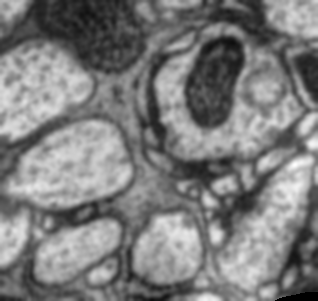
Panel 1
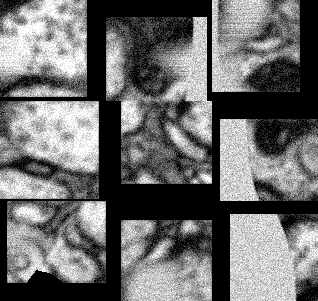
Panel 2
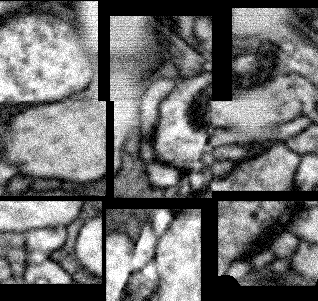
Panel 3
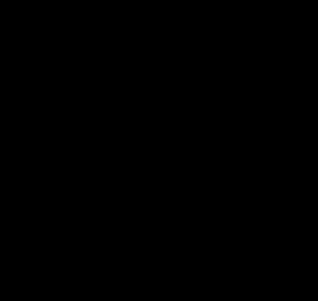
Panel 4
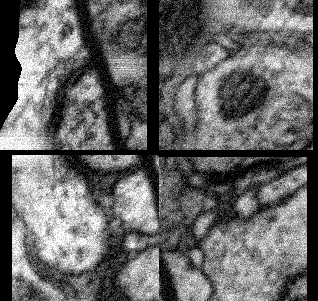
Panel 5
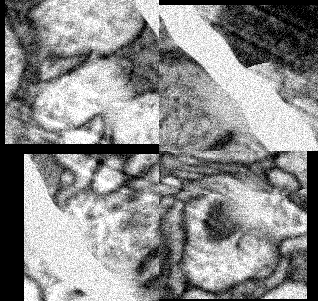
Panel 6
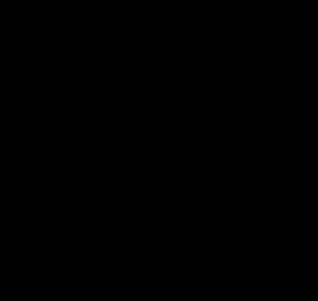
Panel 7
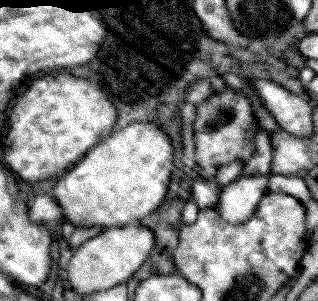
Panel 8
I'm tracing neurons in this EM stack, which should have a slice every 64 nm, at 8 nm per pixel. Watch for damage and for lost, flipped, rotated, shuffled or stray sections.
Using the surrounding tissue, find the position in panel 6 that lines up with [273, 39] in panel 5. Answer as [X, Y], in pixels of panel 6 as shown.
[219, 168]

